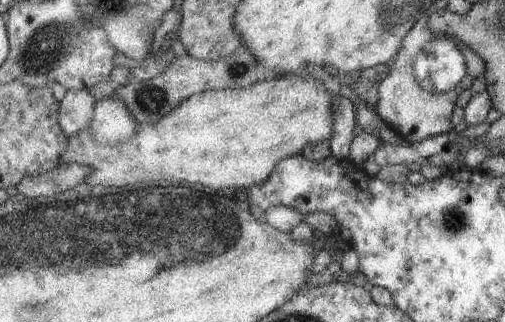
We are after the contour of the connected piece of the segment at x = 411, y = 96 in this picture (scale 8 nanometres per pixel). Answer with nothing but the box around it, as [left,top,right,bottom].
[373,16,487,145]

